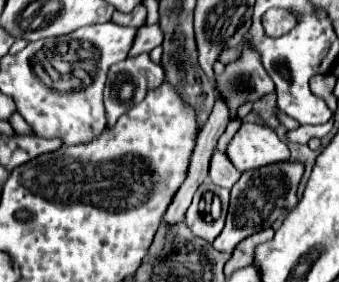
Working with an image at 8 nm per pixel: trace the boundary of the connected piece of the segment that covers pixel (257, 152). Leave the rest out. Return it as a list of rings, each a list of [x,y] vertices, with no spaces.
[[[242,123],[228,143],[226,155],[238,171],[248,171],[268,163],[286,161],[290,151],[288,145],[274,133],[274,129],[260,123]]]

